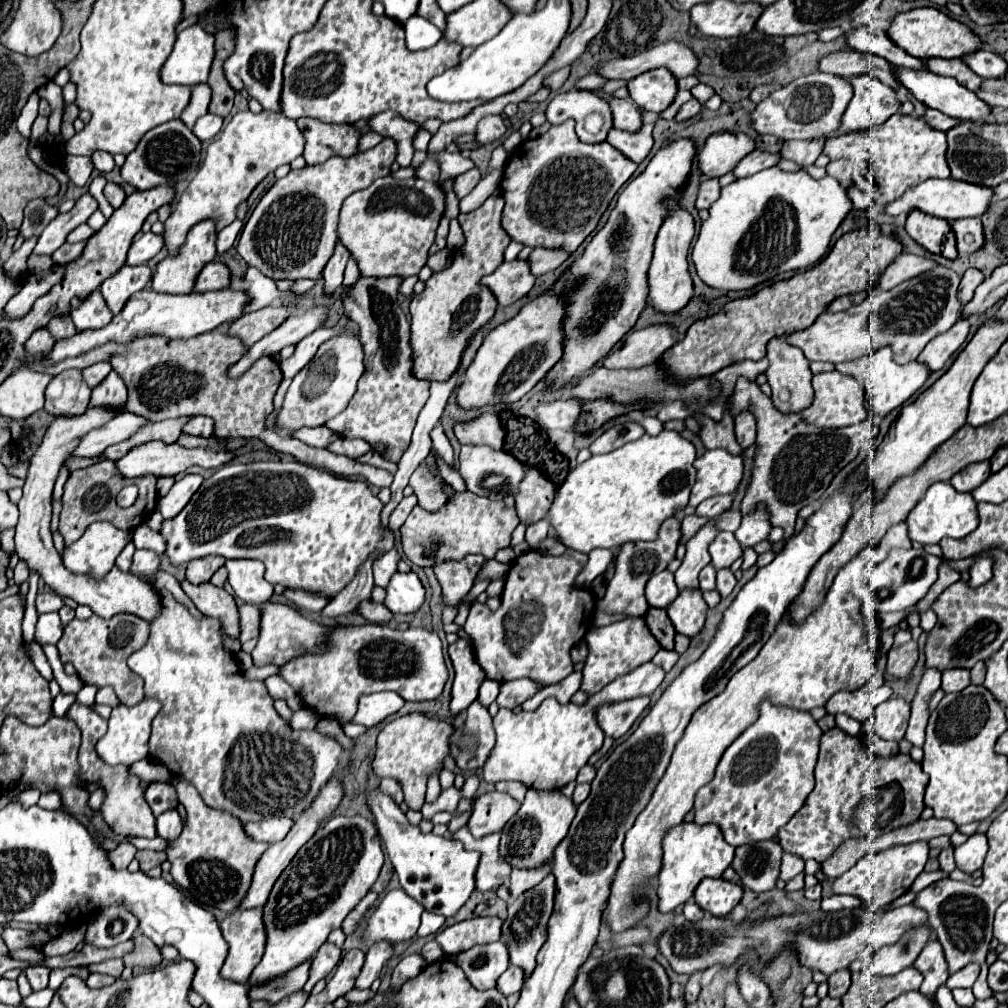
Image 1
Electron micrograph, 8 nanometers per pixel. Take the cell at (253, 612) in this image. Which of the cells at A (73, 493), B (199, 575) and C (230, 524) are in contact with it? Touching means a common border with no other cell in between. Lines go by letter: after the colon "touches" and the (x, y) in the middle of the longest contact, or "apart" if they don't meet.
A: apart
B: apart
C: apart

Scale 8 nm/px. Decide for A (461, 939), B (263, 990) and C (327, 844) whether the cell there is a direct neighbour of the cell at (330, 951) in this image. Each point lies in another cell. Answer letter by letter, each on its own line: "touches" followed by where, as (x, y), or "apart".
A: apart
B: touches (309, 973)
C: touches (318, 949)

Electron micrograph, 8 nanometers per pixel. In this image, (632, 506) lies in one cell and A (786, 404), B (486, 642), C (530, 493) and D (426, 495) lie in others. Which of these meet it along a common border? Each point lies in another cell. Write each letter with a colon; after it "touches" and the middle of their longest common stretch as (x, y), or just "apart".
A: apart
B: touches (578, 551)
C: touches (552, 501)
D: apart

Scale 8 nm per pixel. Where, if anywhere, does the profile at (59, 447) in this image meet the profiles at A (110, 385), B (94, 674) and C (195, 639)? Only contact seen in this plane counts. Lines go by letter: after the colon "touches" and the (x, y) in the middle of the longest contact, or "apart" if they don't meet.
A: touches (103, 408)
B: touches (119, 614)
C: touches (160, 604)

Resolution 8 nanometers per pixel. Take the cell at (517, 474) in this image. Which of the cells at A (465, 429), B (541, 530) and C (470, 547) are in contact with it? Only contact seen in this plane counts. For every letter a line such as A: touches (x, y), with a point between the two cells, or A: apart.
A: touches (483, 444)
B: apart
C: touches (483, 496)

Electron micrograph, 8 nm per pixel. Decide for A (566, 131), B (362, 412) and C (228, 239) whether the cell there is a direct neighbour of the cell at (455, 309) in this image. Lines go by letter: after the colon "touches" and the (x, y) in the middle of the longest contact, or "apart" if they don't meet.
A: touches (500, 219)
B: touches (411, 357)
C: apart

